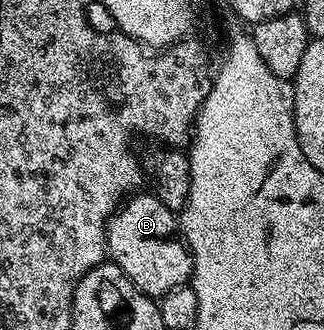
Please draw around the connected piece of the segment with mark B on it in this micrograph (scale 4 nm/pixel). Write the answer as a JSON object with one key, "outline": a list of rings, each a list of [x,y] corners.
{"outline":[[[155,193],[143,194],[130,196],[107,222],[107,253],[138,291],[162,297],[190,280],[195,262],[179,230],[176,212],[163,205]]]}

